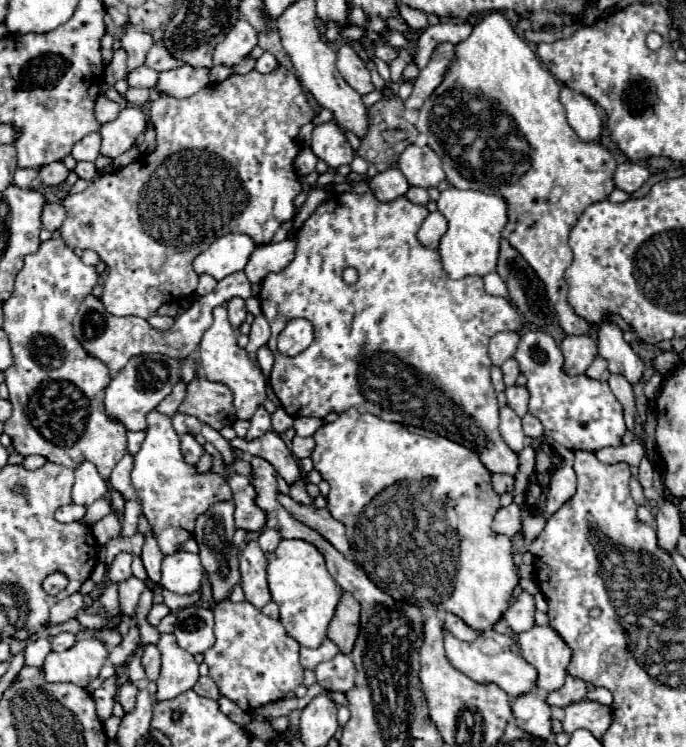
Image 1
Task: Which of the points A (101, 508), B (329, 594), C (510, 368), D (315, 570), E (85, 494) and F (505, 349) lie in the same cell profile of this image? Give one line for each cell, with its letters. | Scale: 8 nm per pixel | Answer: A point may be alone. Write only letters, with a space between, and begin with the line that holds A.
A
B D
C
E
F

